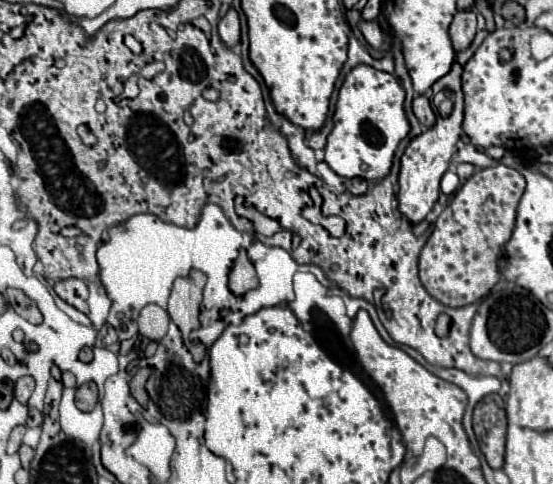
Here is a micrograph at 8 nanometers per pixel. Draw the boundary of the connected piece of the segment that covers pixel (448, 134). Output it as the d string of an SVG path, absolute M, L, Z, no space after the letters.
M455 62L451 72L447 76L443 76L439 82L433 84L433 94L435 92L453 92L453 112L449 116L439 116L437 114L437 124L433 128L429 128L429 132L423 132L421 136L413 138L411 144L407 146L403 158L401 158L401 172L399 172L399 192L397 192L397 210L411 222L417 224L421 222L433 208L433 204L437 202L441 190L439 190L439 182L441 176L447 172L449 168L449 160L451 156L457 152L455 144L461 136L461 122L463 122L463 92L461 92L461 72L463 68Z

